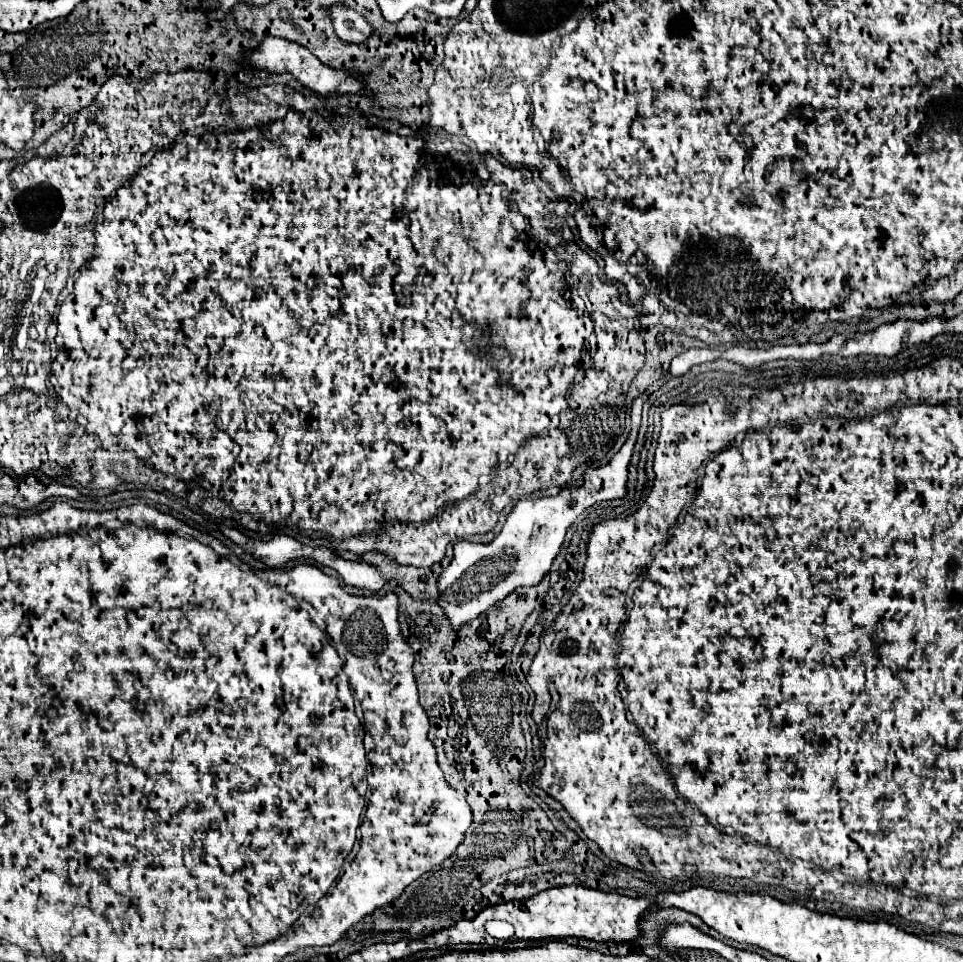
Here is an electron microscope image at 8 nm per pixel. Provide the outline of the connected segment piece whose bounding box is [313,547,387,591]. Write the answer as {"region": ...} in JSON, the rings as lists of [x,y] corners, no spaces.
{"region":[[[323,547],[315,549],[313,561],[329,565],[331,569],[335,569],[345,579],[347,585],[353,585],[353,587],[377,591],[387,583],[387,579],[379,573],[377,567],[373,567],[369,563],[363,563],[363,561],[341,559],[339,555],[333,555],[329,549],[323,549]]]}

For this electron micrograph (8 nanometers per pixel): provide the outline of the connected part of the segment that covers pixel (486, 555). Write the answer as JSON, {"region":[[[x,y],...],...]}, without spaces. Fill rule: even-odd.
{"region":[[[621,449],[605,467],[589,467],[579,487],[565,487],[555,497],[519,501],[491,543],[455,543],[453,559],[439,579],[439,605],[445,609],[451,625],[457,629],[479,617],[517,587],[537,585],[559,555],[569,525],[591,505],[625,497],[631,453],[633,449]]]}

